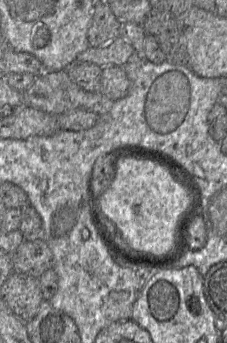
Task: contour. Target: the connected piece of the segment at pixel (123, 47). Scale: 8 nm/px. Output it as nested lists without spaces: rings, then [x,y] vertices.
[[[118,37],[101,47],[89,47],[80,53],[75,62],[88,62],[100,67],[124,66],[136,55],[131,44]]]

